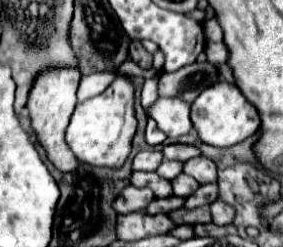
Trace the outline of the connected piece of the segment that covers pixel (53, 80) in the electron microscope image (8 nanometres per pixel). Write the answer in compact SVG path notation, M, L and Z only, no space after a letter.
M50 66L42 68L32 84L32 90L28 94L28 110L30 110L30 120L32 128L44 146L48 160L62 172L72 172L76 168L76 156L68 148L64 140L64 130L70 122L70 116L76 106L76 90L80 82L80 70L76 66Z

